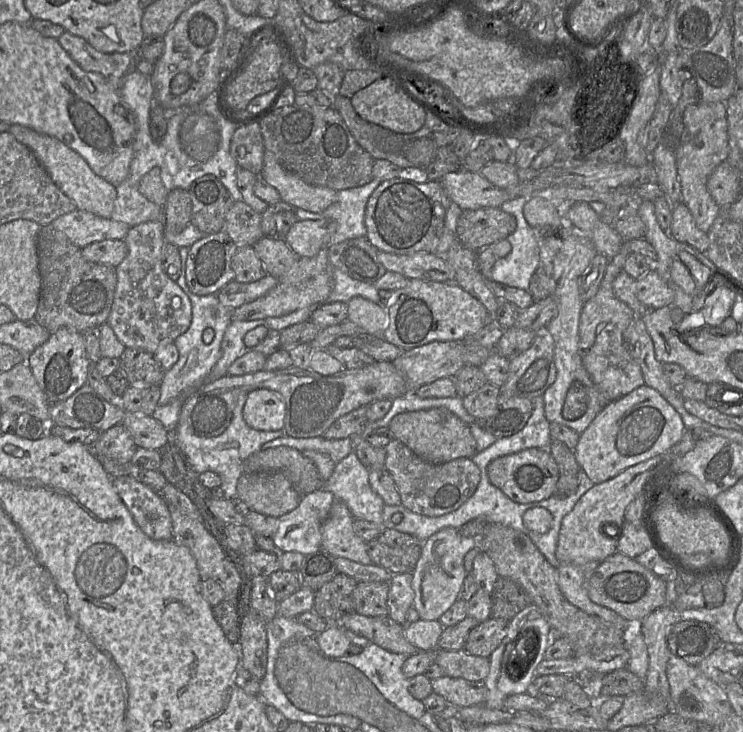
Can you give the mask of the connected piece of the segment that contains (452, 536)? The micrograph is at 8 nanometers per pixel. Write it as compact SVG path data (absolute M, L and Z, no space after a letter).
M455 528L442 529L422 543L421 555L412 571L413 608L421 620L439 621L442 614L459 599L467 575L464 557L476 546L477 539L464 537Z

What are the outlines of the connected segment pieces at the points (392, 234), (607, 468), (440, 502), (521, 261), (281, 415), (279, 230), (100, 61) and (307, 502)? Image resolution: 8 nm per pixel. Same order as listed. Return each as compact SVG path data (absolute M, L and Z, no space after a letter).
M400 177L385 180L367 201L366 238L378 251L391 254L436 253L449 204L439 181L416 183Z
M643 385L608 403L580 434L573 452L590 480L599 484L655 456L669 454L671 457L670 451L681 441L684 432L679 413L658 391Z
M396 439L386 445L385 452L385 468L394 480L401 505L417 514L436 517L455 511L474 494L480 482L480 469L471 458L461 457L442 464L432 464Z
M521 196L500 206L502 211L515 217L517 226L516 230L506 238L511 245L511 252L504 258L496 259L490 275L490 279L494 282L525 291L528 291L530 278L538 269L538 257L543 257L538 247L539 234L529 226L523 215L524 205L532 198L533 196Z
M265 388L251 390L246 395L243 418L256 430L277 431L284 427L286 405L283 398Z
M283 201L268 205L261 214L261 229L264 236L284 240L290 228L299 221L295 209Z
M66 31L58 41L84 71L103 75L119 92L126 73L131 73L138 62L137 51L103 53L92 47L84 38Z
M321 488L302 496L295 509L277 518L277 529L271 538L279 553L300 552L306 556L322 549L321 526L327 519L334 500L330 491Z

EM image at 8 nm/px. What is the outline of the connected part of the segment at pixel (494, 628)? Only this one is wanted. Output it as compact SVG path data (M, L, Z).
M490 617L473 628L465 642L464 649L475 656L489 658L507 635L509 620Z

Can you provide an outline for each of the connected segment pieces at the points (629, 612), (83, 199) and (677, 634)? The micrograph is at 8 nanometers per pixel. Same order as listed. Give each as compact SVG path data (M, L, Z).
M615 552L600 562L587 581L588 596L592 602L611 609L626 621L644 620L653 611L667 604L666 581L653 574L620 552Z
M13 124L9 132L36 156L53 182L77 206L77 209L91 212L103 218L111 218L117 198L116 187L97 175L87 161L59 139L39 133L27 126Z
M682 620L676 623L668 635L671 654L696 666L716 650L721 642L713 627L694 620Z

